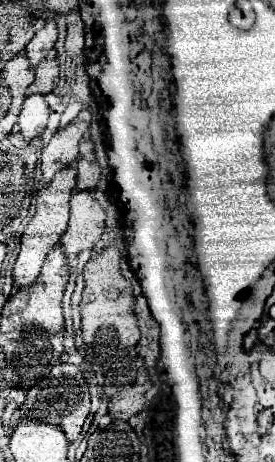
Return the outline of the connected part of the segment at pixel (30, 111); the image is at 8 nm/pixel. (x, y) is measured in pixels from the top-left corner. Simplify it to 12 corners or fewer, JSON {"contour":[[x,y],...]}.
{"contour":[[45,94],[25,100],[19,126],[25,140],[41,136],[49,118]]}

